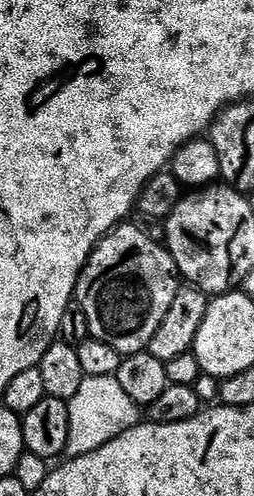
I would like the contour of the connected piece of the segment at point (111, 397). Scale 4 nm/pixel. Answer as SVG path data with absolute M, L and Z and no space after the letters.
M116 376L86 377L83 384L79 384L79 392L75 392L68 403L71 432L67 438L65 454L69 458L78 458L87 452L95 452L95 448L103 448L103 444L115 440L115 436L127 432L127 428L136 426L143 418L142 407L133 402L131 396L127 396L123 384L119 384Z

